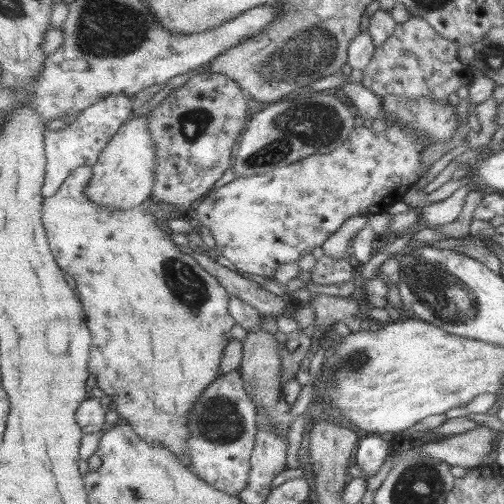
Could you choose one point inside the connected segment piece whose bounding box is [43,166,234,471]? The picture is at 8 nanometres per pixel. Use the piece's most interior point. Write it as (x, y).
(160, 322)

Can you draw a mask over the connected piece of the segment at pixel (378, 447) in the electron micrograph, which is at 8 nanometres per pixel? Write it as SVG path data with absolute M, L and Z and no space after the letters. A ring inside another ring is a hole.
M375 434L368 435L356 444L355 466L369 477L375 476L385 463L389 453L389 439L386 436Z

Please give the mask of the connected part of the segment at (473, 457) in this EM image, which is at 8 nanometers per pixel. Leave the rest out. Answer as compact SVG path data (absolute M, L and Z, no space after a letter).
M478 425L465 433L421 446L421 450L436 461L444 461L450 467L479 467L482 459L495 450L495 434L490 427Z

